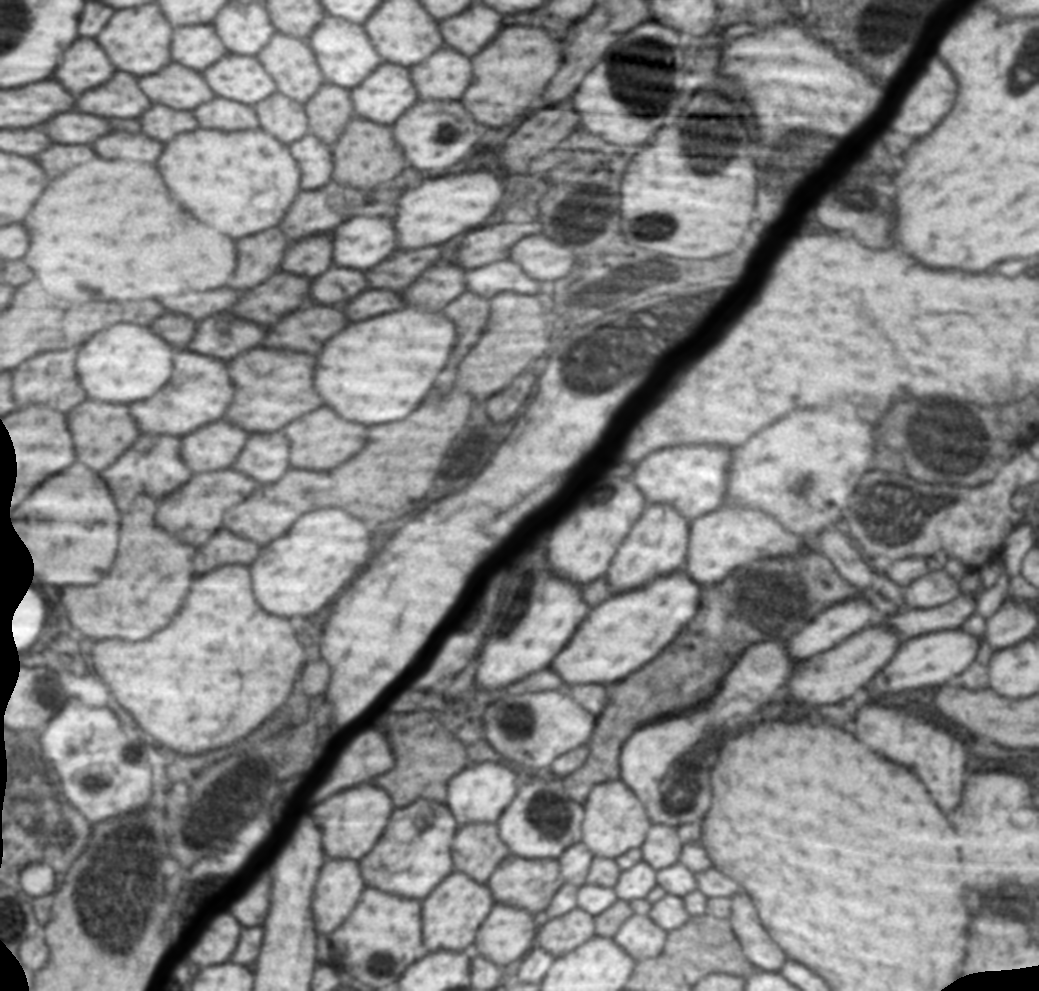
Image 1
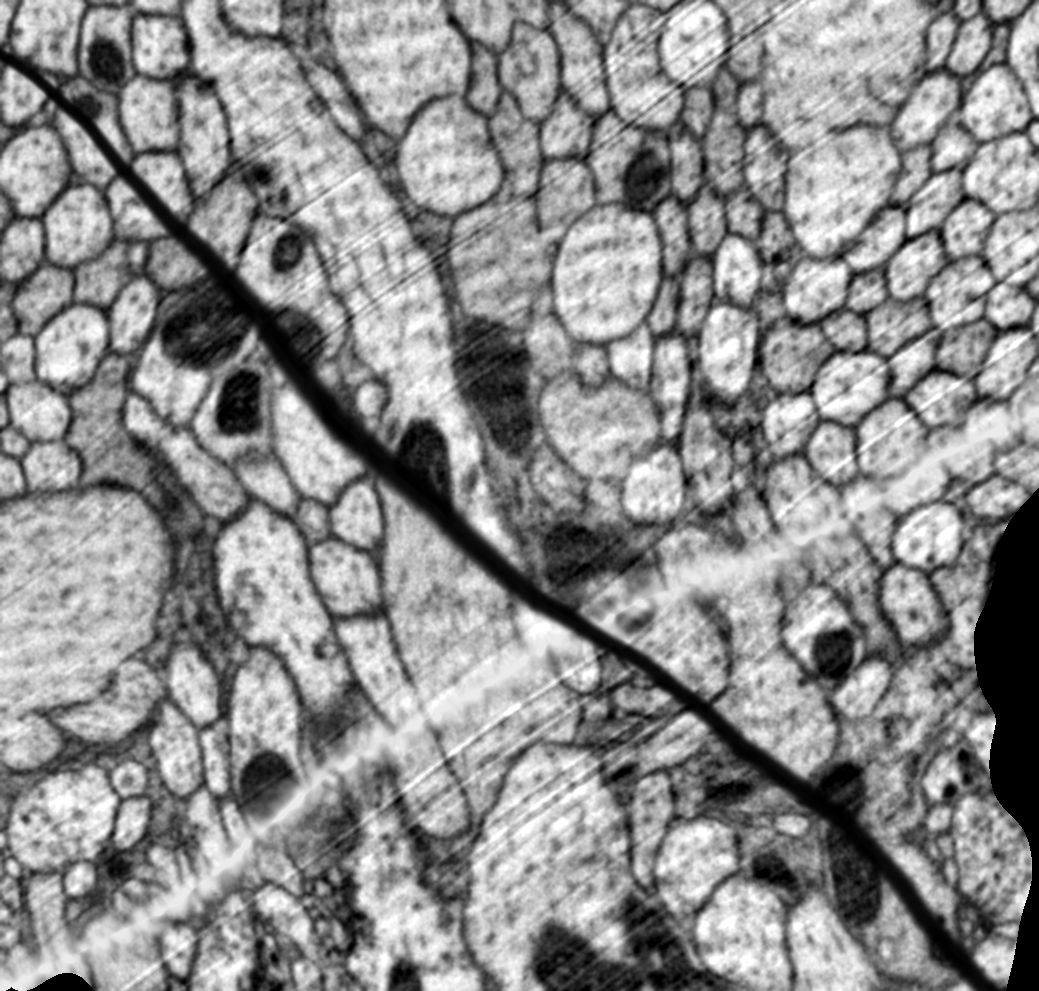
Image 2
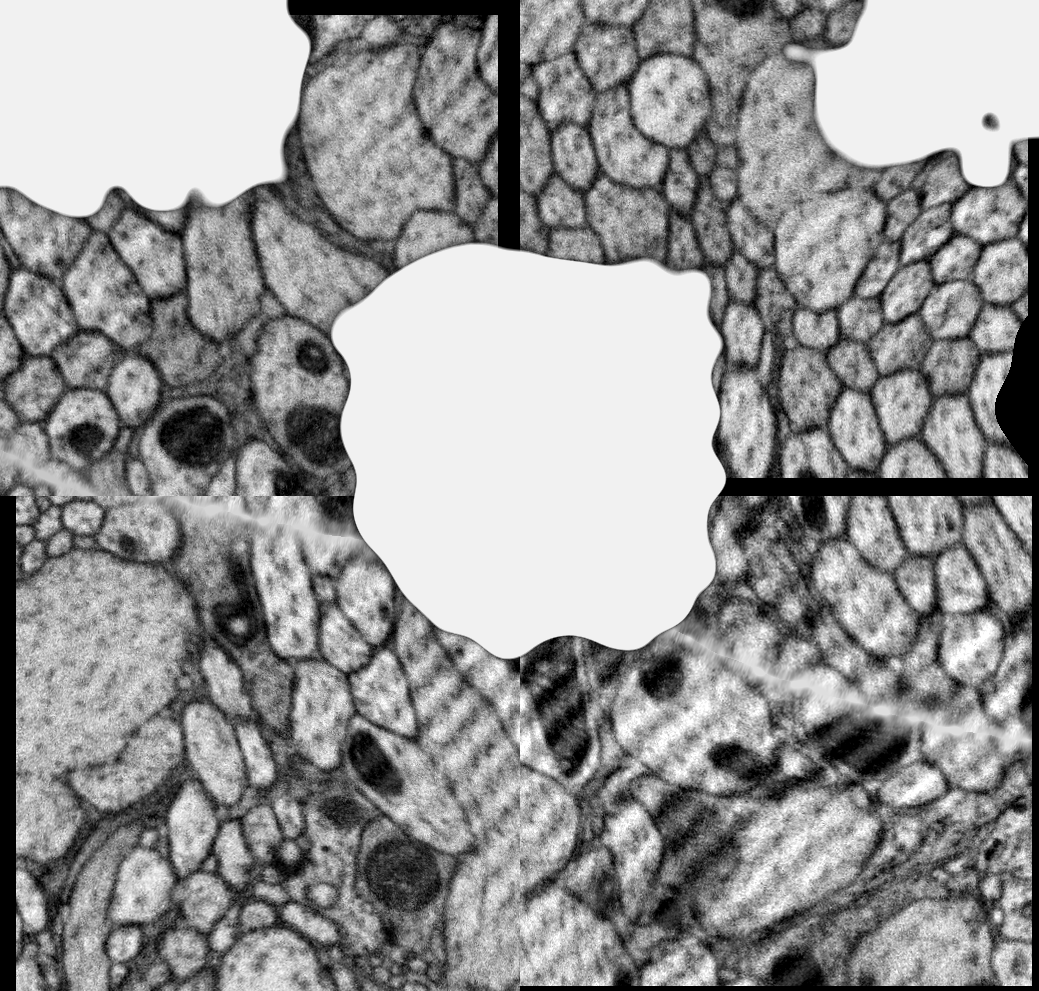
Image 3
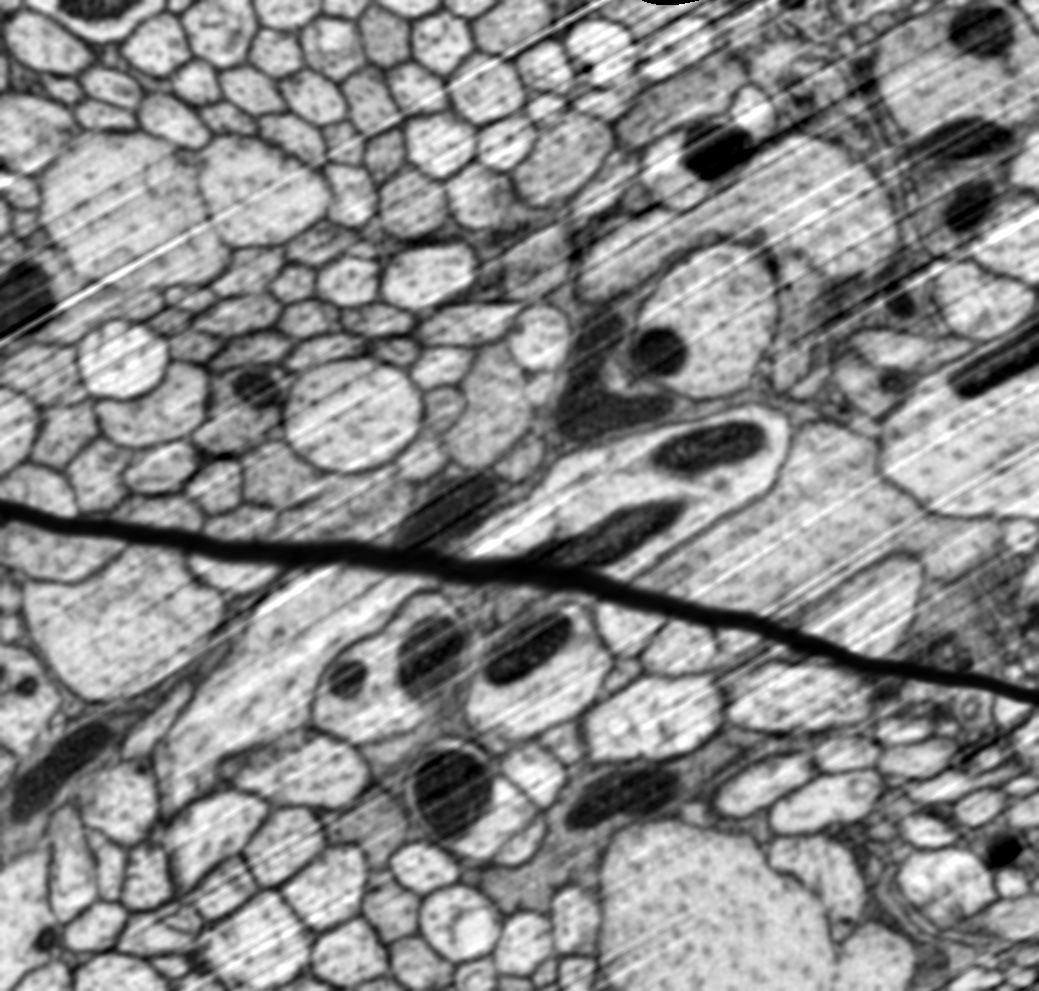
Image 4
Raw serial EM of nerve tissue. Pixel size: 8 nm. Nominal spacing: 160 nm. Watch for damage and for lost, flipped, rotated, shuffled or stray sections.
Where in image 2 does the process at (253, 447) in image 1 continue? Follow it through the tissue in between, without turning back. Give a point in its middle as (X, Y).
(565, 133)

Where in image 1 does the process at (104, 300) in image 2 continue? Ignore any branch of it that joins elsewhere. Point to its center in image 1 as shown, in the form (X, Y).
(477, 849)

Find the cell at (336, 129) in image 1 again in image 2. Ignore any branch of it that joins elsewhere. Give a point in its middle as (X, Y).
(846, 332)

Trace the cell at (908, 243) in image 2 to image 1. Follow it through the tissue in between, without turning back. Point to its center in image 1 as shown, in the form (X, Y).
(239, 78)

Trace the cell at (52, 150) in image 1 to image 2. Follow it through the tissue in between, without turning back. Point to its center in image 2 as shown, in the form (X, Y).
(938, 37)

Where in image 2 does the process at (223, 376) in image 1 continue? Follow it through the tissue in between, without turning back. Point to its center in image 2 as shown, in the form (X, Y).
(642, 97)

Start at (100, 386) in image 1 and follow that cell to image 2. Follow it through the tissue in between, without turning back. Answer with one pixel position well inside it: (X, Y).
(691, 44)

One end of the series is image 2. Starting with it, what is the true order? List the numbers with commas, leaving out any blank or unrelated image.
2, 4, 3, 1

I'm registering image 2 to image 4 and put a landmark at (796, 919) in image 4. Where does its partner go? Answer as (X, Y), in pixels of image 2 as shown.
(52, 682)

